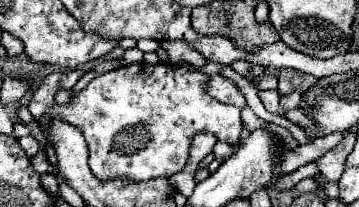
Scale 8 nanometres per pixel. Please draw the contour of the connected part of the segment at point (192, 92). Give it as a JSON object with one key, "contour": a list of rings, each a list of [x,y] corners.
{"contour":[[[169,63],[123,65],[119,69],[97,75],[85,89],[81,89],[75,95],[73,105],[53,105],[39,119],[39,123],[43,129],[43,121],[47,121],[47,117],[59,117],[75,125],[87,141],[89,163],[91,163],[89,167],[99,181],[123,179],[123,181],[139,183],[139,181],[149,181],[157,177],[169,179],[171,175],[179,173],[189,161],[191,141],[197,133],[213,133],[219,141],[227,141],[227,143],[237,143],[239,139],[239,133],[243,129],[241,109],[227,103],[223,105],[221,101],[213,99],[207,93],[209,79],[211,77],[207,73],[199,69],[189,69],[183,65],[169,65]]]}

